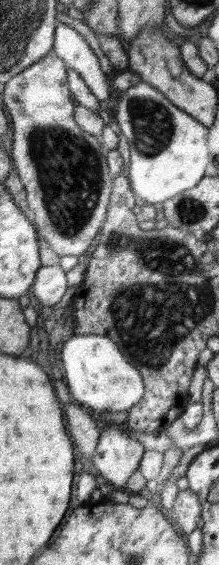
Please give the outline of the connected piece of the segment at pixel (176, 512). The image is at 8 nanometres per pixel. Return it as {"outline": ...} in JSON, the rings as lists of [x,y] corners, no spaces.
{"outline":[[[189,489],[179,491],[170,513],[170,517],[178,530],[184,536],[189,535],[193,530],[197,529],[199,523],[201,523],[201,500]]]}

